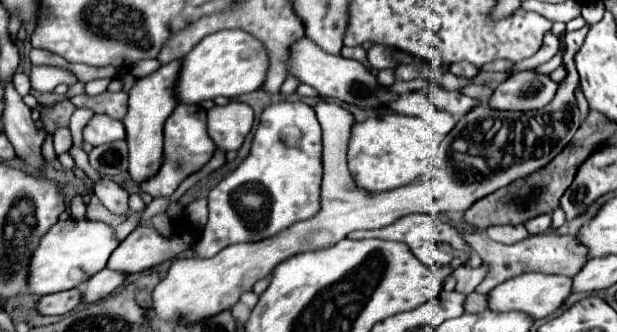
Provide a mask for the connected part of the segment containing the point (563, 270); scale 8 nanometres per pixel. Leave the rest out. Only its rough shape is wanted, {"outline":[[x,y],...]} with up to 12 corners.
{"outline":[[576,235],[480,245],[488,293],[522,273],[574,277],[586,265]]}

